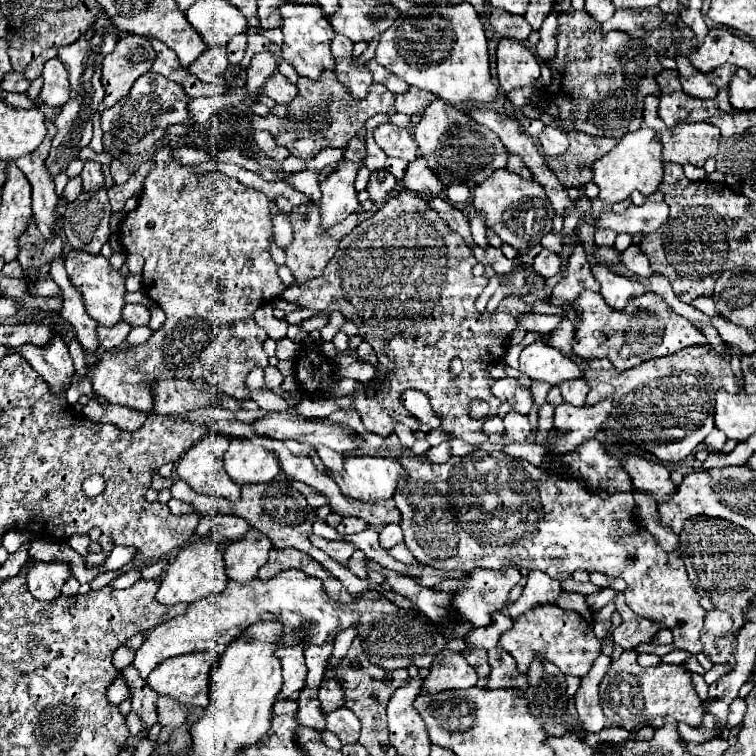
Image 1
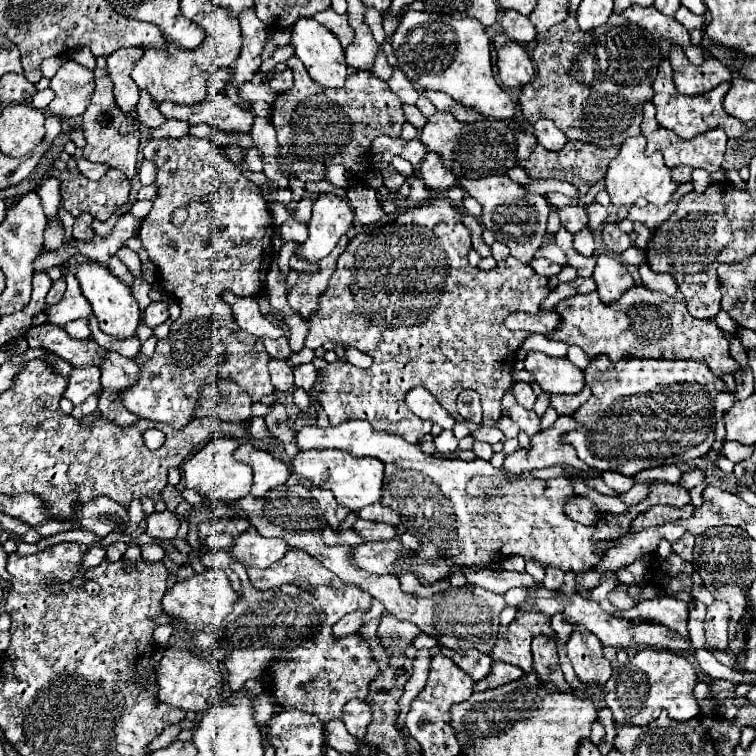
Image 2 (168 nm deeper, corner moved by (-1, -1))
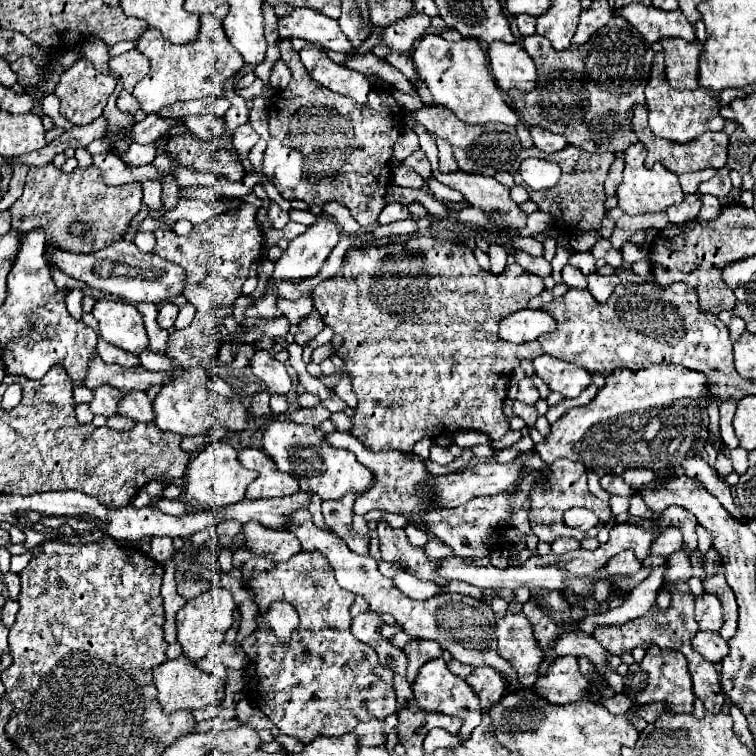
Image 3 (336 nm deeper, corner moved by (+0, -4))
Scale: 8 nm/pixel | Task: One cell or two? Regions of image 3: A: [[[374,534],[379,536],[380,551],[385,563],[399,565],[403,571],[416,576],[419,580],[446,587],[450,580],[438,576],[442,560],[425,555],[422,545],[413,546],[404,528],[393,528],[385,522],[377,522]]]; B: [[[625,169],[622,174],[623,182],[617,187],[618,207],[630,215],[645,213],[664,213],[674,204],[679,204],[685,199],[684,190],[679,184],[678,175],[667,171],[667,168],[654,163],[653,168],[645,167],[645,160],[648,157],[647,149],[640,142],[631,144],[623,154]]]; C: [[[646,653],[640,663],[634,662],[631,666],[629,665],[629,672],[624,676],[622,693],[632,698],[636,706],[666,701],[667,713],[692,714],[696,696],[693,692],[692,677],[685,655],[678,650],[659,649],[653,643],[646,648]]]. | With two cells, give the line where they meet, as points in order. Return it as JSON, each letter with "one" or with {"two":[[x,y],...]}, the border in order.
{"A":"one","B":"one","C":"one"}

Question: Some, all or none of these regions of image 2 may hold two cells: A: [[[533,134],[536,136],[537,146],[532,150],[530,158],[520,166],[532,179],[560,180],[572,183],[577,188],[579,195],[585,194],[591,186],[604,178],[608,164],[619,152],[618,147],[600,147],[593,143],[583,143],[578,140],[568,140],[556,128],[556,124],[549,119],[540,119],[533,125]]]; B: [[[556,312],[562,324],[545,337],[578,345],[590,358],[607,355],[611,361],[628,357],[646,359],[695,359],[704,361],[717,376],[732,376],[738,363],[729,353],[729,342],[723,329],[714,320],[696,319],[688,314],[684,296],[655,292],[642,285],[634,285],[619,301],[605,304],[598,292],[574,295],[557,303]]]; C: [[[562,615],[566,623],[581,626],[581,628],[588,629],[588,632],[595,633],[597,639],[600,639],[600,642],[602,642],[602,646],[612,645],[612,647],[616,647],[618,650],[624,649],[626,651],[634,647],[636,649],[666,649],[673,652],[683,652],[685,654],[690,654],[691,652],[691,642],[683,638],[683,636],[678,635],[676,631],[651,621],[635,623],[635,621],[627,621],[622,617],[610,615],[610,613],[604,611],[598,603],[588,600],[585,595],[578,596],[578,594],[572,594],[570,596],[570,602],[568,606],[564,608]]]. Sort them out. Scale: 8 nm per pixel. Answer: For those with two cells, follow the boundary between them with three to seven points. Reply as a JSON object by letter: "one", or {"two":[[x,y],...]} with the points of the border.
{"A":{"two":[[569,140],[560,150],[555,151],[548,150],[539,143],[537,144]]},"B":"one","C":"one"}

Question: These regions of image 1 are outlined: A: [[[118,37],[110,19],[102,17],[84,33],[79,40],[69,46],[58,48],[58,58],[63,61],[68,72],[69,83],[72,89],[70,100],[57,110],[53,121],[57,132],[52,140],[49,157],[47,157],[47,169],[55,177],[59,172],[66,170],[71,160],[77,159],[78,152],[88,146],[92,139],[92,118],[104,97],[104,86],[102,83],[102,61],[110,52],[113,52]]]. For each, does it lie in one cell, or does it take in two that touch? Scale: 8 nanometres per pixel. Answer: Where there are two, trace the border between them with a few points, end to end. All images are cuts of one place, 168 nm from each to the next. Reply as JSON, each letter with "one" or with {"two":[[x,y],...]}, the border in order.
{"A":"one"}

